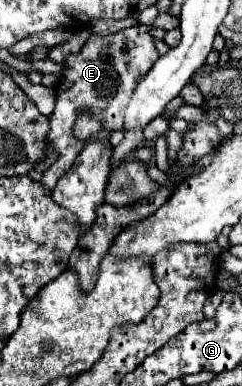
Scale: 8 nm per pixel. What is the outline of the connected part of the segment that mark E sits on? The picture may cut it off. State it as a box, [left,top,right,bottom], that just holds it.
[40,25,158,189]

